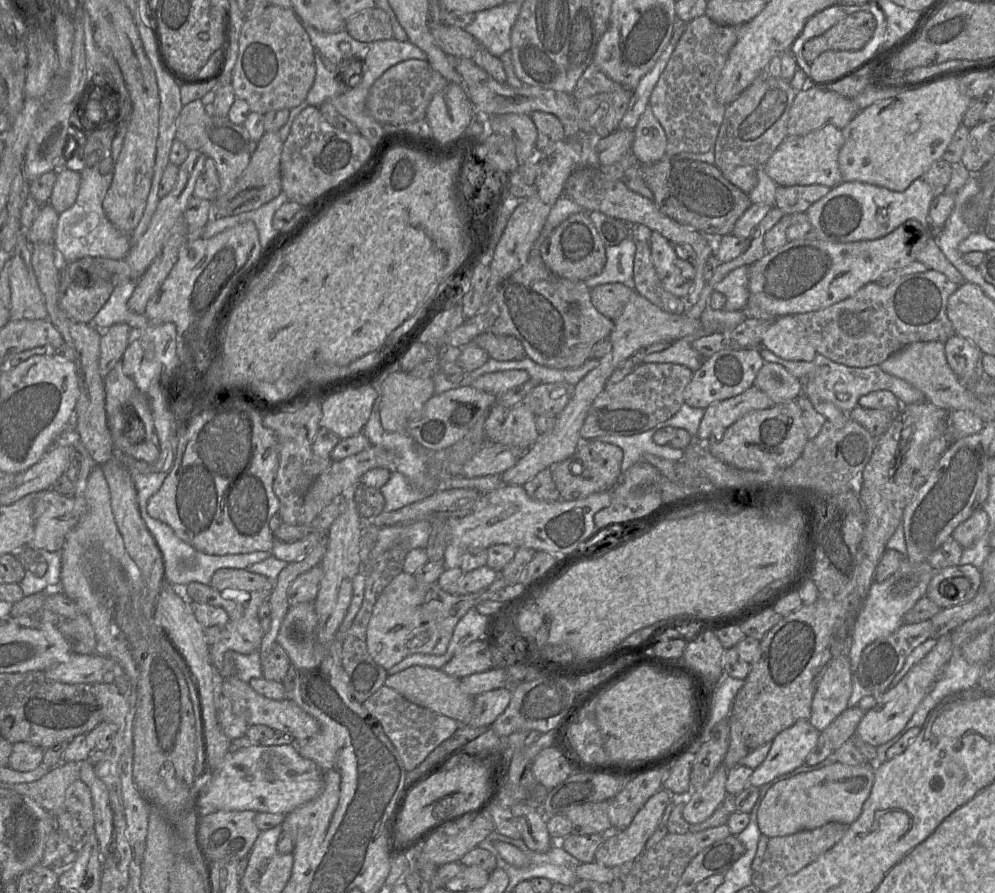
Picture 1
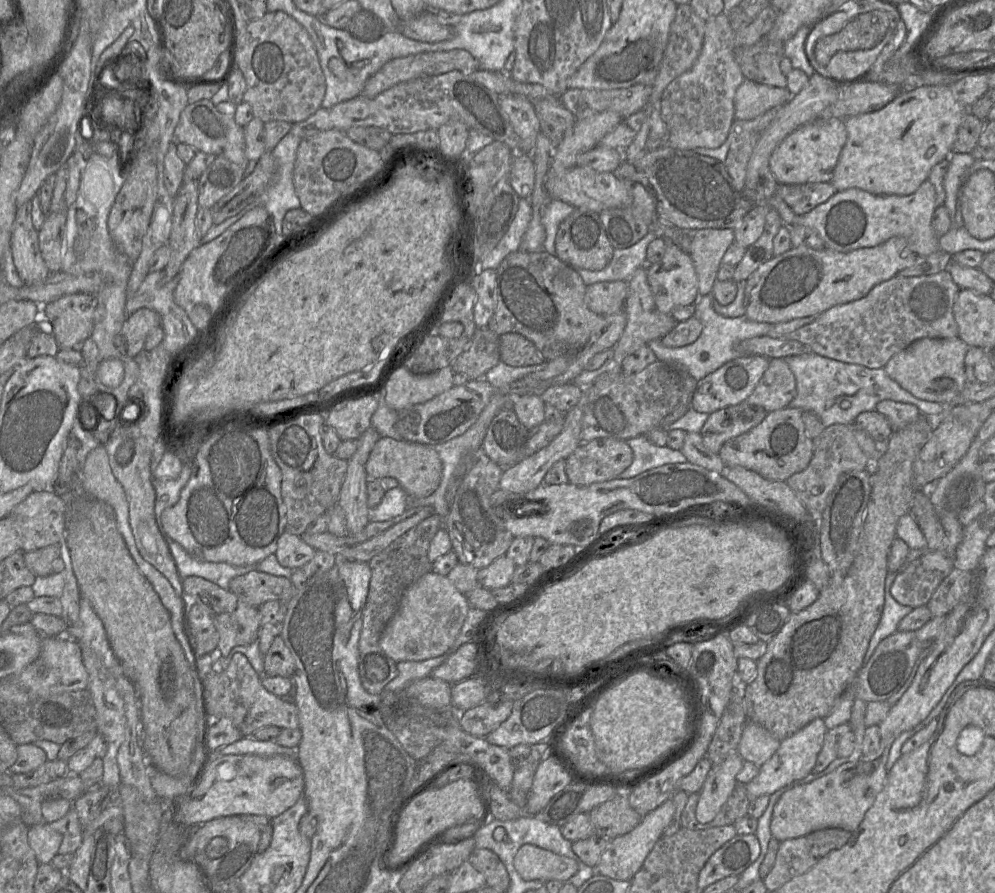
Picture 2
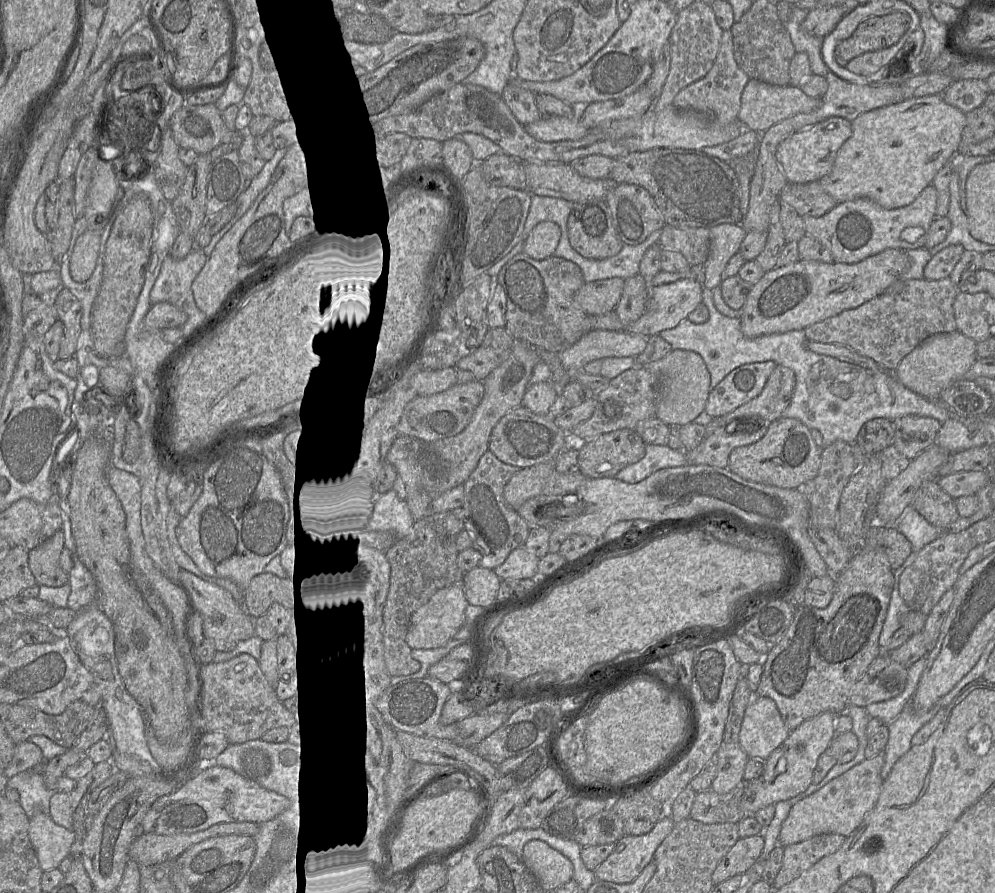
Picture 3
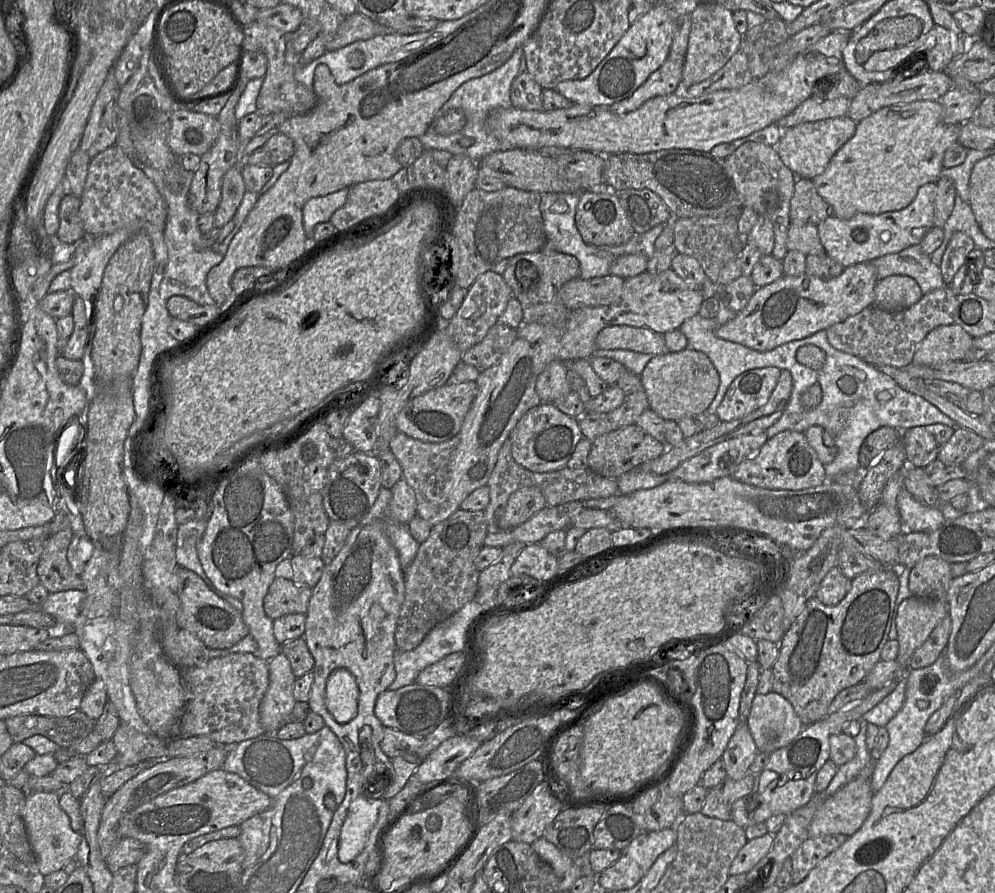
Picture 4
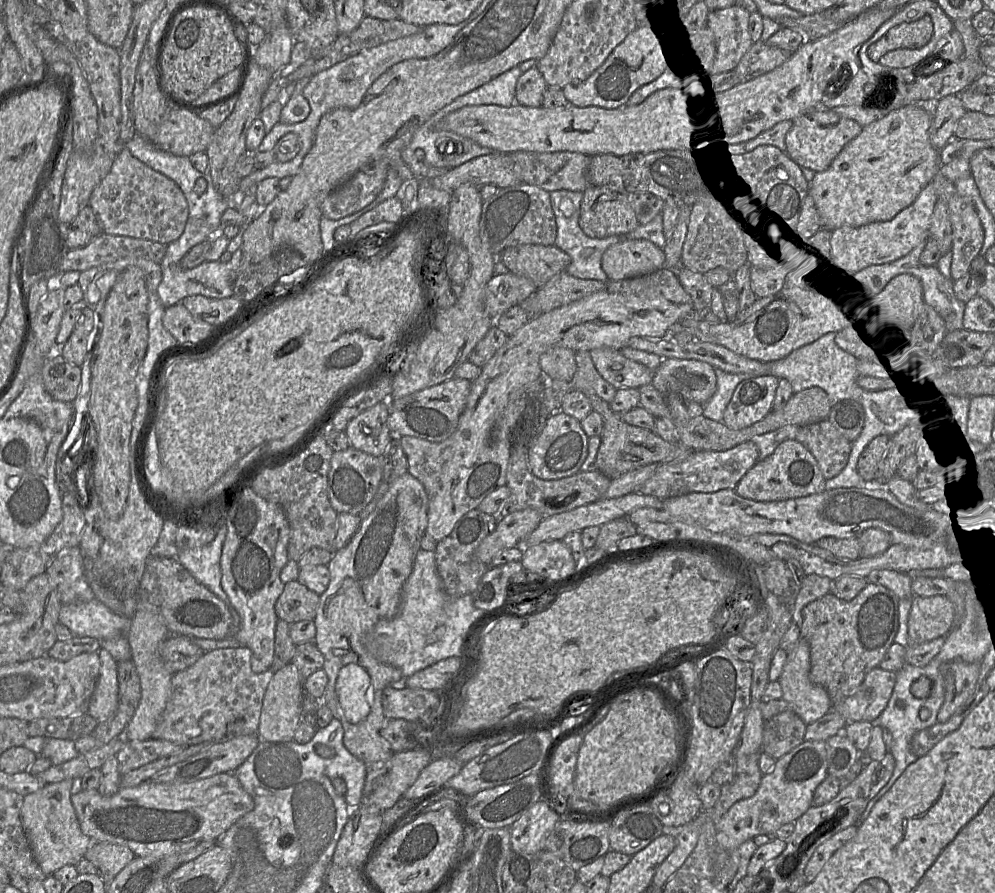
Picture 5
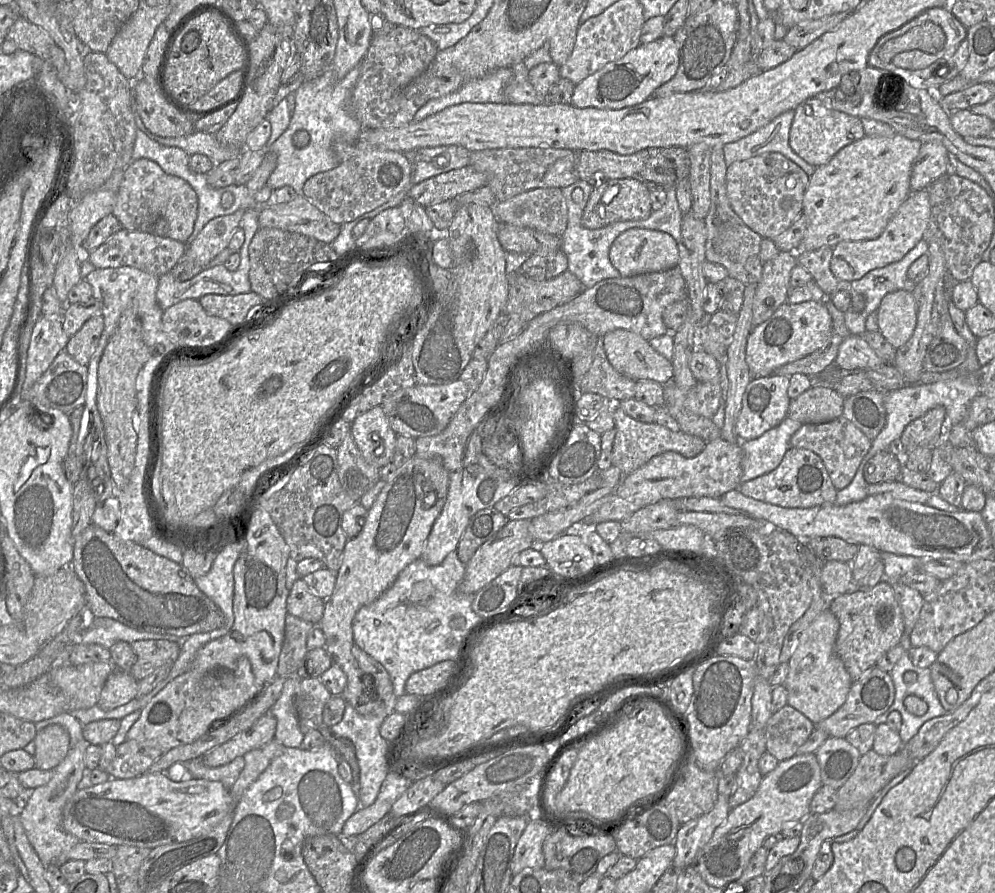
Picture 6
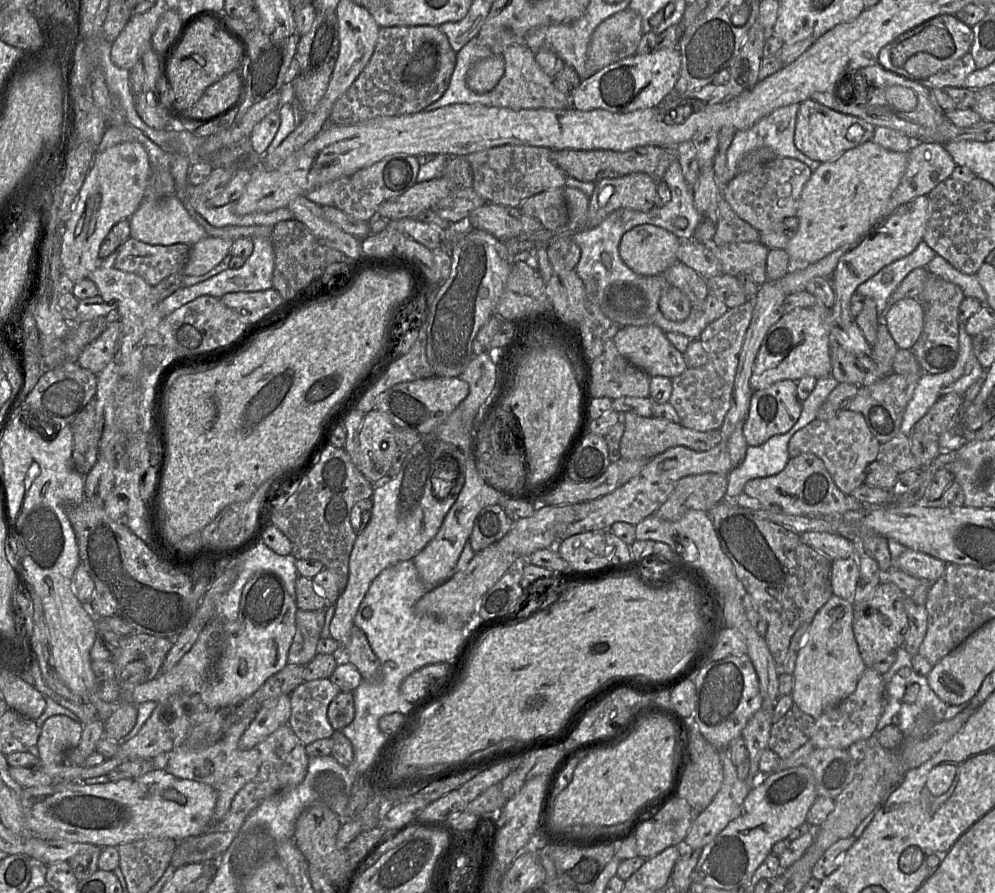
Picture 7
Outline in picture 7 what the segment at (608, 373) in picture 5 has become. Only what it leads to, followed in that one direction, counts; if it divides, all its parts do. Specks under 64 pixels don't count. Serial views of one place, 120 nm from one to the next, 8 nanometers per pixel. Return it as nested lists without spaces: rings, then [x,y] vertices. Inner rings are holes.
[[[656,325],[623,326],[613,337],[613,340],[619,353],[650,377],[674,378],[687,368],[683,353],[672,345],[666,338],[665,332]]]

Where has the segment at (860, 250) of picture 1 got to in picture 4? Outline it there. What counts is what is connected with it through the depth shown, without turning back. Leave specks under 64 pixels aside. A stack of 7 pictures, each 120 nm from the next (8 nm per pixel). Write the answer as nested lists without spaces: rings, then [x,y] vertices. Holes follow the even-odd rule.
[[[870,261],[857,263],[844,268],[843,272],[830,280],[822,280],[815,276],[783,275],[778,280],[756,288],[746,307],[726,324],[719,327],[717,337],[741,344],[747,348],[764,352],[770,351],[790,341],[800,340],[812,334],[826,330],[828,327],[856,315],[867,306],[873,304],[874,288],[878,282],[876,268]]]

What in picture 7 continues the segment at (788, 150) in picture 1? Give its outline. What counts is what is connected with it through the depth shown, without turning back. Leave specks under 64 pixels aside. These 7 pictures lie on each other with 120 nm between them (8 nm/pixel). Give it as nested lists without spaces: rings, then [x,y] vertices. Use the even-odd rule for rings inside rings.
[[[809,98],[800,103],[797,113],[794,143],[807,157],[821,163],[834,161],[844,152],[873,138],[875,126],[856,116],[837,112]]]

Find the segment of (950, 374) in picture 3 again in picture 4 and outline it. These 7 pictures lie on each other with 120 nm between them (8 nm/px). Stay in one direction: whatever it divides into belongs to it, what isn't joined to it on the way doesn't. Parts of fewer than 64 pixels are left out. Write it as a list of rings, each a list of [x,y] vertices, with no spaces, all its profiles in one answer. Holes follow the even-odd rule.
[[[942,325],[930,331],[918,346],[912,363],[931,365],[962,361],[973,343],[973,337],[959,325]]]

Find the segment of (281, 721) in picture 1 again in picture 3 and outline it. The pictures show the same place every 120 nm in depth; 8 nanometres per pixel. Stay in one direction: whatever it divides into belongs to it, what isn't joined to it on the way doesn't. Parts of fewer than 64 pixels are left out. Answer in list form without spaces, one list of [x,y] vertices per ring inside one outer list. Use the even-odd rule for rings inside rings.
[[[247,653],[224,662],[201,666],[202,729],[220,731],[231,744],[261,738],[268,730],[285,724],[295,724],[304,715],[289,699],[280,699],[275,687],[267,680],[259,661]]]

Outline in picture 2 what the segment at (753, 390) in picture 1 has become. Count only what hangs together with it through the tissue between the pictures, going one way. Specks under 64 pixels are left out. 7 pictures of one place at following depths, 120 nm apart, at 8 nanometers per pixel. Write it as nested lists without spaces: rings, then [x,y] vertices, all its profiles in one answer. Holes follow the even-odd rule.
[[[743,401],[709,414],[699,433],[704,445],[711,452],[719,454],[725,442],[757,426],[766,414],[762,407]]]

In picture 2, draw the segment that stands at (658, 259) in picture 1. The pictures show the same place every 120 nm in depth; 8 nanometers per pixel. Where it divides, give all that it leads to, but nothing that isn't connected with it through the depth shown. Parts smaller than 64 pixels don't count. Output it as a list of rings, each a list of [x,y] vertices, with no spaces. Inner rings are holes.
[[[666,240],[663,258],[648,264],[647,280],[657,309],[671,314],[679,306],[695,305],[699,299],[698,277],[690,255]]]

